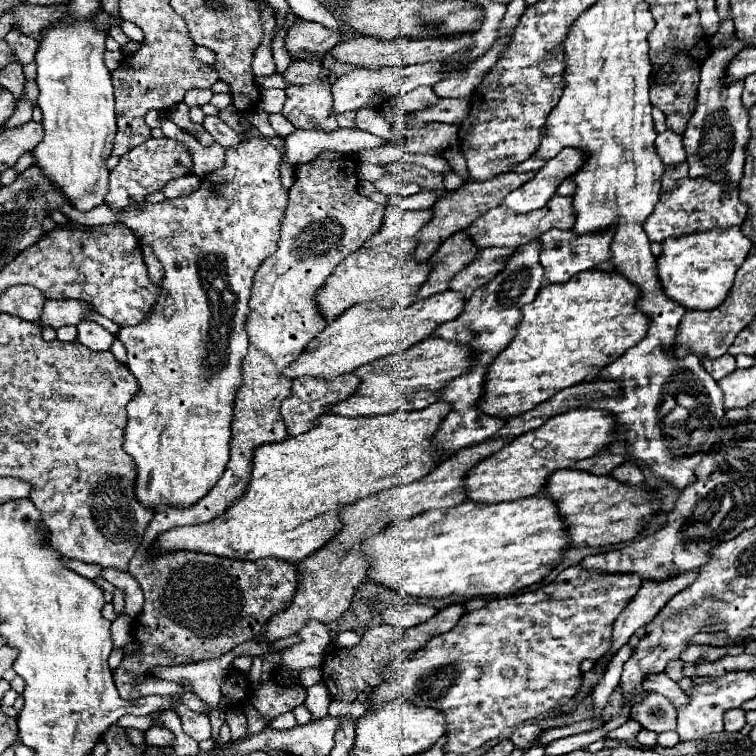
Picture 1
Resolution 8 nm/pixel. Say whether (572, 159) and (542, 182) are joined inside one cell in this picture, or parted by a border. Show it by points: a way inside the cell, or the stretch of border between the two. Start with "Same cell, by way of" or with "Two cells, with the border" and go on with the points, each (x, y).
Same cell, by way of (558, 177)

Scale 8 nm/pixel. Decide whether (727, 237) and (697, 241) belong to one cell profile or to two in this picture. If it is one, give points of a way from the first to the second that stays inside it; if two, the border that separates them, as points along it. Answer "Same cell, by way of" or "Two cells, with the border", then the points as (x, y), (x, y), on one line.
Same cell, by way of (714, 253)

